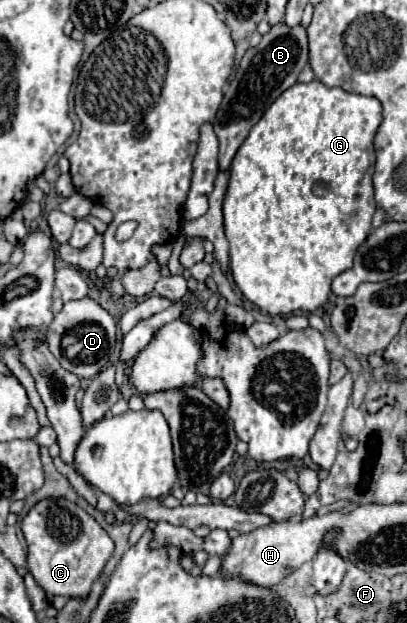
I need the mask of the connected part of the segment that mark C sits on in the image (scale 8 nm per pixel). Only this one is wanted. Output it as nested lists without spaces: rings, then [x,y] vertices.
[[[51,498],[39,502],[21,522],[29,556],[29,572],[47,596],[87,598],[91,584],[103,572],[107,560],[113,554],[113,540],[109,534],[75,502],[65,498]]]

